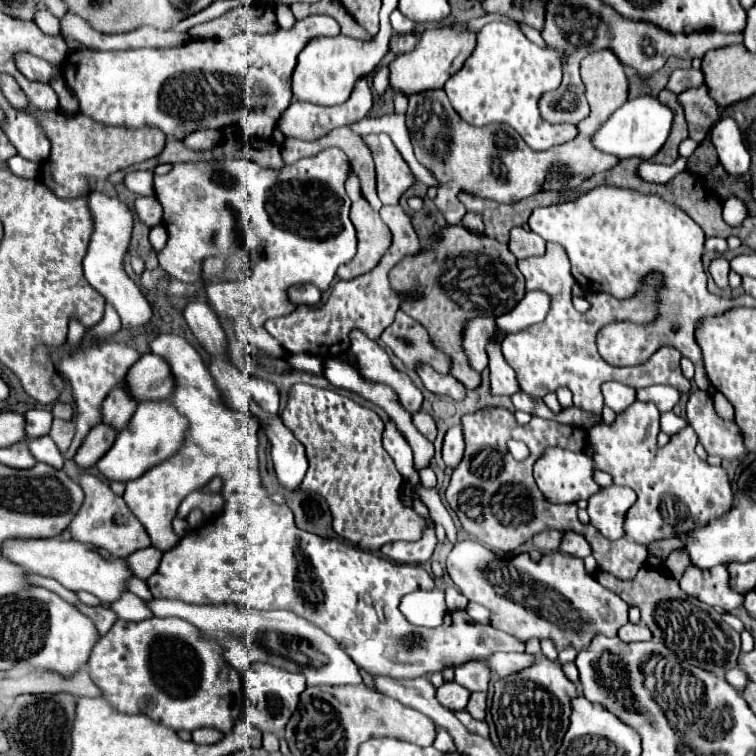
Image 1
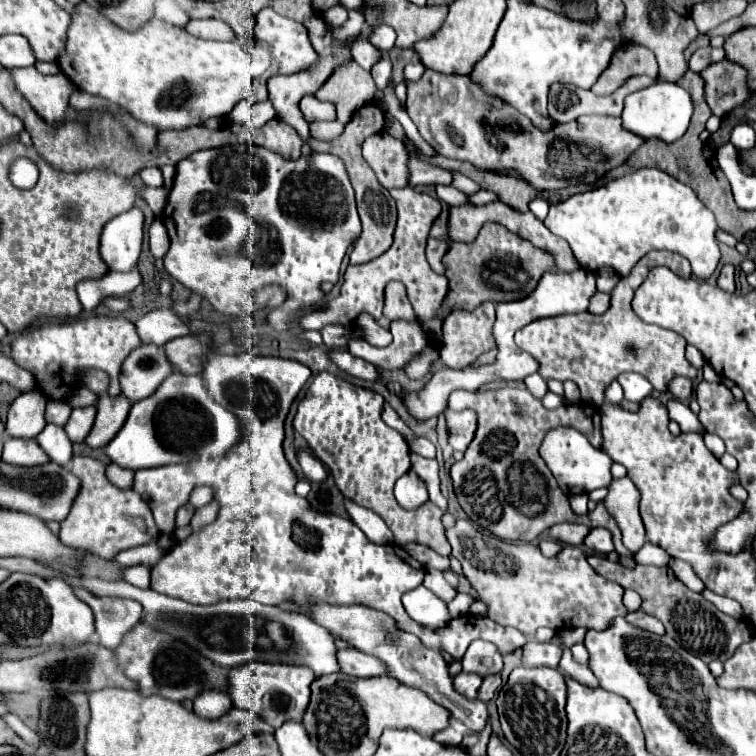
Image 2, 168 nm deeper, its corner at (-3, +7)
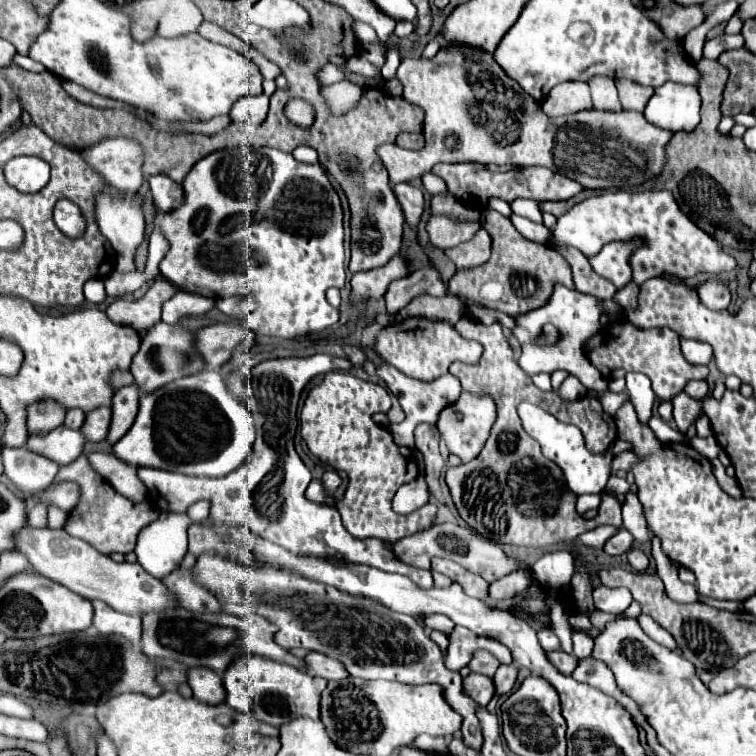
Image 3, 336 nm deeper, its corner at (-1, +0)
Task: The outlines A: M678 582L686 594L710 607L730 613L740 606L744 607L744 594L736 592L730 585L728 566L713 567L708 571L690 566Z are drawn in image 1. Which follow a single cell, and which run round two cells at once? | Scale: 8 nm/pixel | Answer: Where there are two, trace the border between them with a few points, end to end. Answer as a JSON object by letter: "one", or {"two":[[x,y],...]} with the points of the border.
{"A":"one"}

